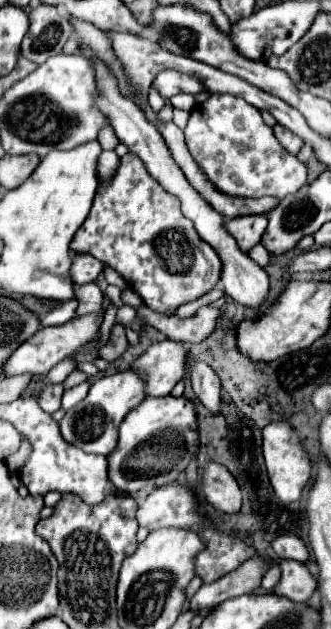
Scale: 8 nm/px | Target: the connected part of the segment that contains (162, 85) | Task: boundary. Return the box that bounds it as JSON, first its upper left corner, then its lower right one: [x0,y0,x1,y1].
[154,69,208,99]

